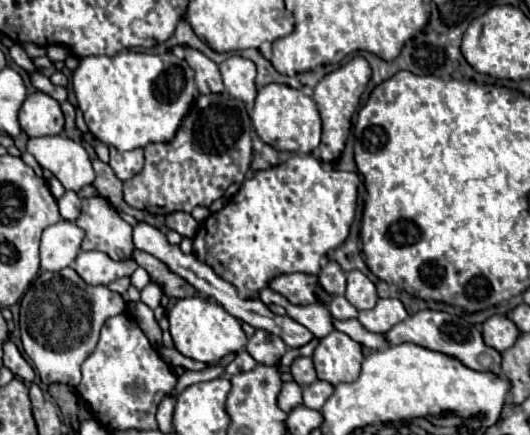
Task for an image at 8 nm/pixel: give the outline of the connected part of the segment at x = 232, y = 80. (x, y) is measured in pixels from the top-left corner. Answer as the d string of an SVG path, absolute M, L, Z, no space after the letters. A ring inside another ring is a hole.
M234 54L220 64L220 74L222 74L224 88L232 98L238 98L246 104L254 102L254 98L256 98L256 84L254 84L256 66L252 60L244 58L240 54Z

